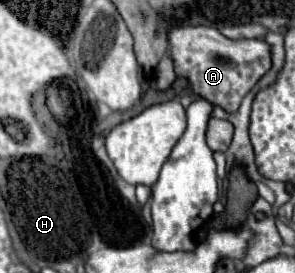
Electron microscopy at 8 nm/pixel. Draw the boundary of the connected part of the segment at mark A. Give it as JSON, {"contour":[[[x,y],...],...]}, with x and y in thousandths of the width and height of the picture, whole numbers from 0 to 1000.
{"contour":[[[583,99],[576,209],[597,267],[637,282],[664,348],[698,355],[719,385],[746,385],[793,414],[820,355],[922,245],[922,187],[895,143],[766,143],[725,99]]]}

